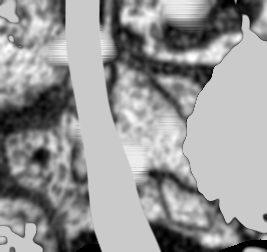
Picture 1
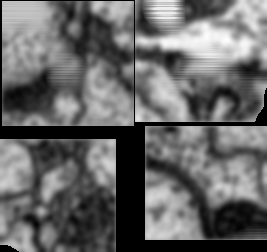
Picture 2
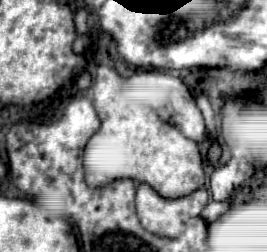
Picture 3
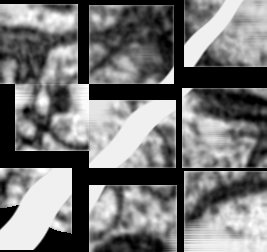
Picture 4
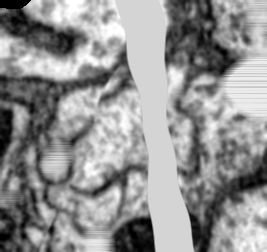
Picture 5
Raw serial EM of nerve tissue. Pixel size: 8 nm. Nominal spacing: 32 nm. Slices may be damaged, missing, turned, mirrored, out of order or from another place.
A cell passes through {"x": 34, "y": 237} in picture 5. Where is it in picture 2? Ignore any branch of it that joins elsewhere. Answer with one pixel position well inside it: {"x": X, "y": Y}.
{"x": 40, "y": 213}

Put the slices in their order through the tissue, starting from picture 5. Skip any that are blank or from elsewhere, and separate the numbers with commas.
5, 4, 3, 2, 1

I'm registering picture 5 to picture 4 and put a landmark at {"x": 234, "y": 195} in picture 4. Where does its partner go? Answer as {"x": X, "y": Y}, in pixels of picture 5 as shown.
{"x": 252, "y": 182}

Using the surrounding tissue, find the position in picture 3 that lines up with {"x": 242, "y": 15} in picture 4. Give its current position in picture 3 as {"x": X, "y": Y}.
{"x": 22, "y": 47}

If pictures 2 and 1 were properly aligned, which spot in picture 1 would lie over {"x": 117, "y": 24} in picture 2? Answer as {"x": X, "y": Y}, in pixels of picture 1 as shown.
{"x": 143, "y": 35}

